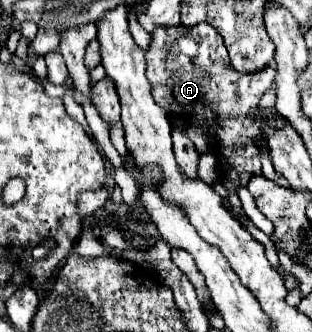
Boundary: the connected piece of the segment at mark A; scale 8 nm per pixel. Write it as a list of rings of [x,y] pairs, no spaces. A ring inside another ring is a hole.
[[[171,26],[151,32],[147,78],[153,86],[155,102],[169,114],[171,120],[197,120],[209,128],[213,154],[221,164],[219,182],[227,188],[227,192],[237,192],[237,188],[247,186],[251,176],[263,176],[259,160],[259,144],[267,146],[267,140],[261,134],[263,126],[265,122],[283,122],[275,108],[255,114],[263,94],[275,80],[273,66],[265,66],[253,74],[241,74],[231,66],[225,42],[213,26]]]

